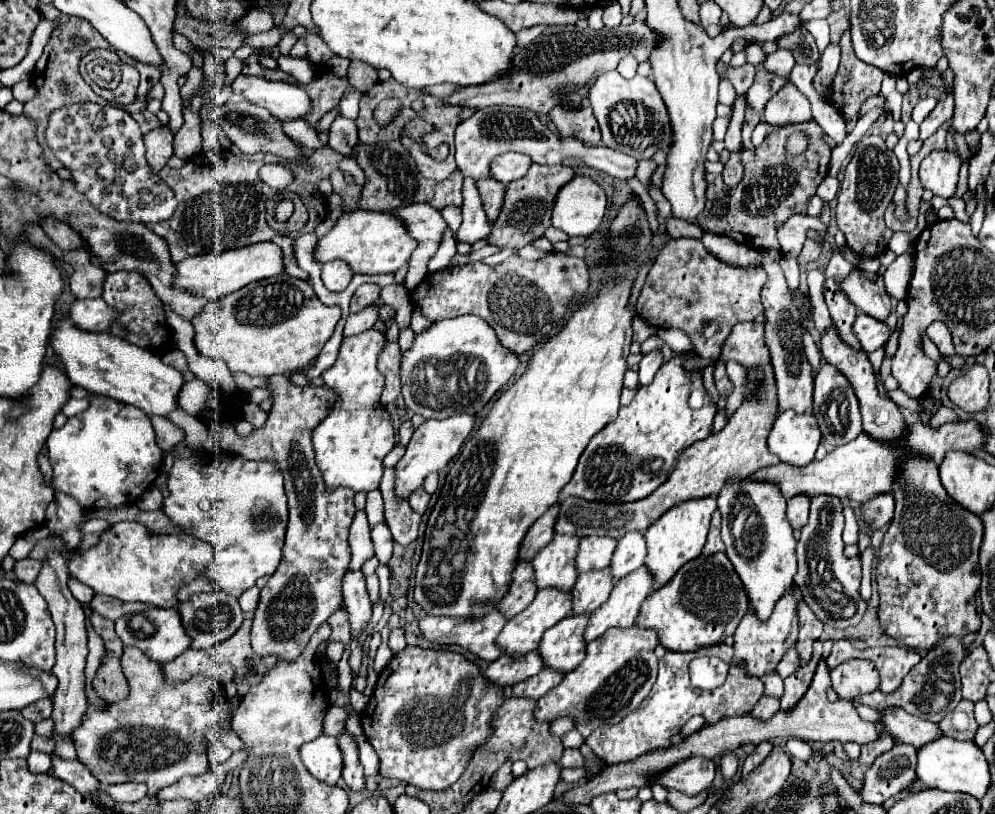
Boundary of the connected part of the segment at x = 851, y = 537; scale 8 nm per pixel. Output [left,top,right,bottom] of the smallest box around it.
[844,504,858,542]

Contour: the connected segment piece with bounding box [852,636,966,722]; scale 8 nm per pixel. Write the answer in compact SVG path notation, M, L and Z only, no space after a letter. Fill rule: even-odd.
M954 636L940 638L938 646L934 646L934 650L930 650L926 656L922 656L918 666L914 666L914 670L910 670L910 674L906 676L906 680L894 694L882 694L876 690L874 694L864 694L862 698L854 698L852 702L866 704L870 708L880 708L880 710L886 706L898 706L918 718L924 718L930 722L940 722L962 700L958 668L960 668L960 662L964 660L964 654L966 654L966 646L964 646L962 638L954 638Z

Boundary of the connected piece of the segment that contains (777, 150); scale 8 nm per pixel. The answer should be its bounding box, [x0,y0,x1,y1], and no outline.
[698,122,830,250]

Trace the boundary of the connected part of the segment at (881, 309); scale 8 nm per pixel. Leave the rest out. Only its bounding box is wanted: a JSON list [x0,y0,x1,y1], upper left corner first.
[840,268,890,320]

